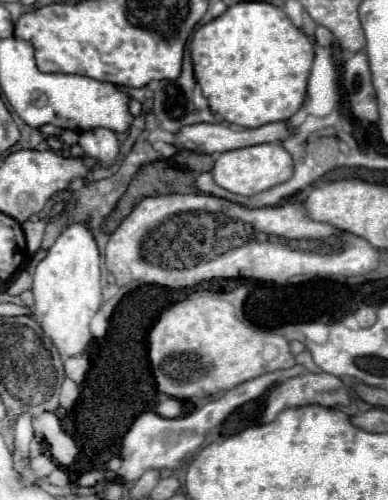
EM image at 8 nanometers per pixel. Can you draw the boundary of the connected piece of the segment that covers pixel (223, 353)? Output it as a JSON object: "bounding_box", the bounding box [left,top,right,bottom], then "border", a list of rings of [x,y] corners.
{"bounding_box":[149,295,295,399],"border":[[[189,295],[163,313],[149,331],[149,361],[157,389],[177,399],[209,397],[243,381],[295,365],[285,337],[251,331],[235,317],[231,303],[205,295]]]}

